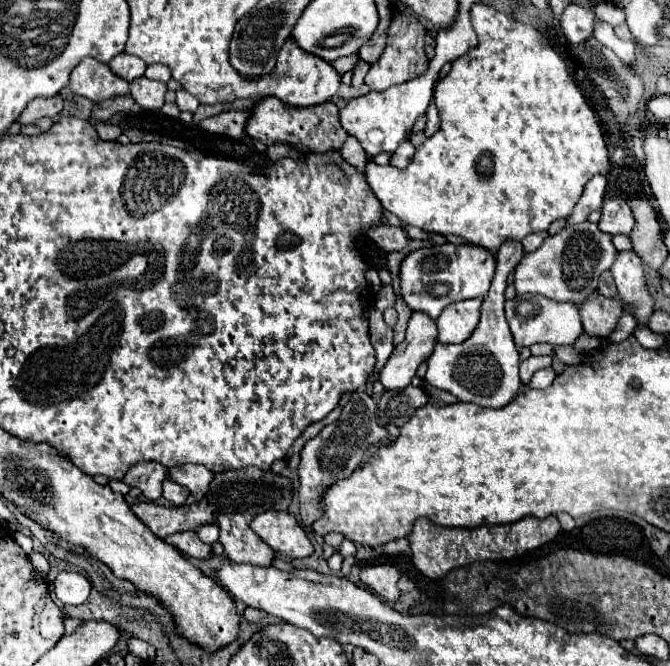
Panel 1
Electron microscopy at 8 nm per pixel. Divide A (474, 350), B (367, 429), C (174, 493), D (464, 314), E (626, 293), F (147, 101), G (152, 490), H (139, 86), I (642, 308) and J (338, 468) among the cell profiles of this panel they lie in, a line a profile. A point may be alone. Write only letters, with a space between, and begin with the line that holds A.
A
B J
C
D
E I
F H
G

